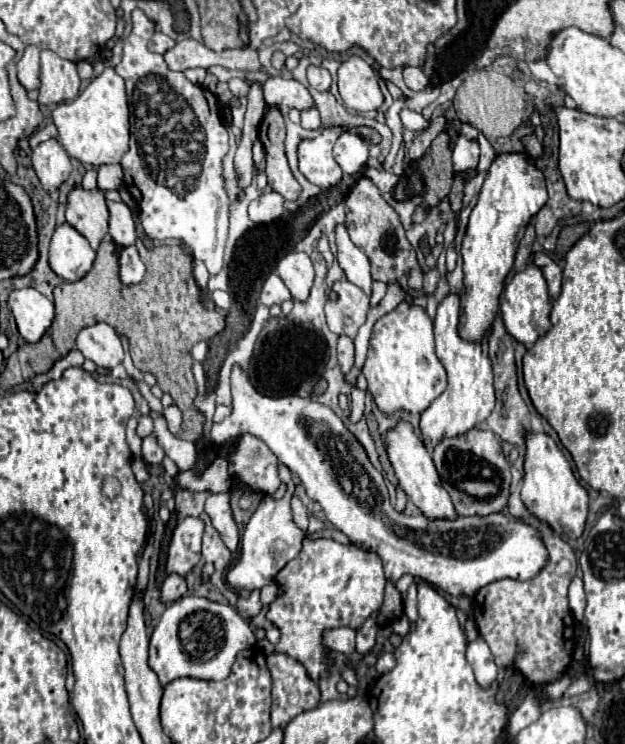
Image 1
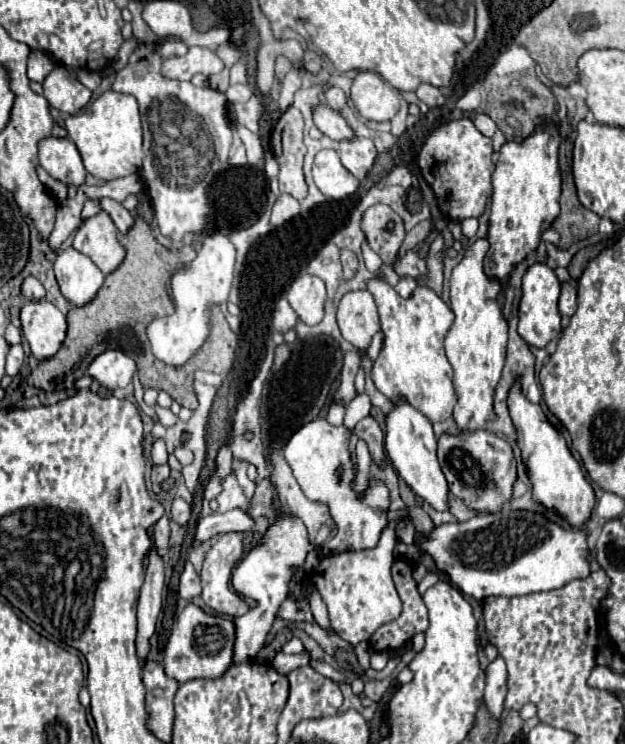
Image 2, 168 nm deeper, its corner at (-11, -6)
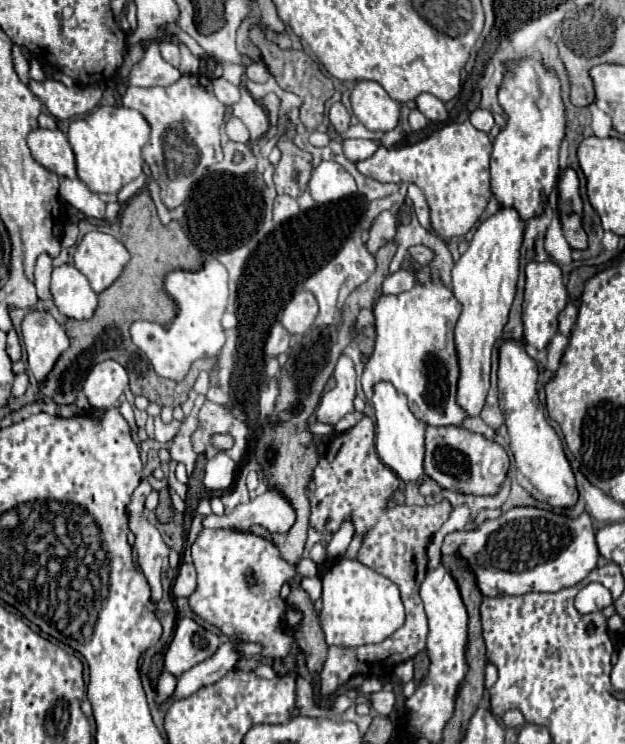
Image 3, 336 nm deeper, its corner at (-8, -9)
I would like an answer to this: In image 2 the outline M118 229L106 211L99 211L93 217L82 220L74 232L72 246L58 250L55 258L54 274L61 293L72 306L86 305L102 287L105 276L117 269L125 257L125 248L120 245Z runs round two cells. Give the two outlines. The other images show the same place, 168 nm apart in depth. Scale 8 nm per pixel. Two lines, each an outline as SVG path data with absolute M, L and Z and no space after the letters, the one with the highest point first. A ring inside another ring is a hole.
M106 211L82 220L74 232L72 246L90 257L105 275L117 269L125 257L125 248L120 245L118 229Z
M73 246L58 250L54 274L61 293L72 306L77 307L93 300L106 276L90 257L80 253Z

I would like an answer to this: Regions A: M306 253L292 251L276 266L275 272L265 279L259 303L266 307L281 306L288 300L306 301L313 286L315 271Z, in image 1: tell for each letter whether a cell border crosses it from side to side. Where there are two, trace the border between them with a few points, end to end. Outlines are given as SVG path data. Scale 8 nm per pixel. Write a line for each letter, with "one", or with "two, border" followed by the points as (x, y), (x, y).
A: two, border (275, 271), (289, 291), (291, 299)

